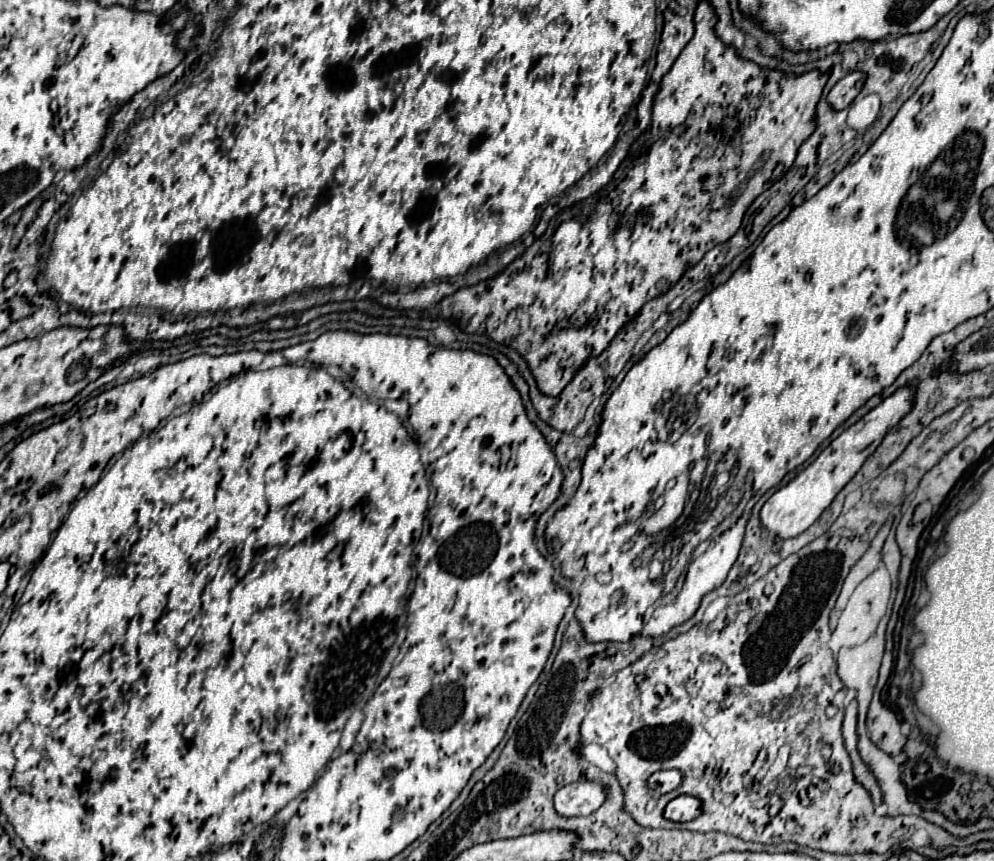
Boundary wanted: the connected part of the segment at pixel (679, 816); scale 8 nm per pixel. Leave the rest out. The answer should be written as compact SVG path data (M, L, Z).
M679 795L671 799L663 809L663 817L669 821L691 821L697 815L699 815L699 801L687 795Z

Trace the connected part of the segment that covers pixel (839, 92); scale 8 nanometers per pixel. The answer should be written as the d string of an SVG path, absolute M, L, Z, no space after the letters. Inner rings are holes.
M851 71L847 77L843 77L827 95L827 103L835 109L841 111L845 107L849 107L853 103L853 99L859 95L859 91L863 89L863 81L865 81L865 73L861 71Z

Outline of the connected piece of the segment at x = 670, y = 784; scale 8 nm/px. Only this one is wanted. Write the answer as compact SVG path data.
M671 769L671 771L655 771L649 781L647 781L647 787L657 791L657 793L669 793L673 791L681 781L681 773Z

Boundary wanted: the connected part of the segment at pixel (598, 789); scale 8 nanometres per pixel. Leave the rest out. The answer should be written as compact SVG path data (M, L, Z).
M577 781L561 787L555 797L553 797L553 807L557 815L589 815L593 813L599 805L603 805L605 793L603 785L595 781Z

